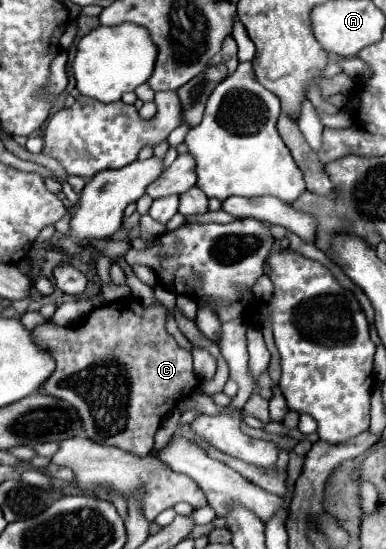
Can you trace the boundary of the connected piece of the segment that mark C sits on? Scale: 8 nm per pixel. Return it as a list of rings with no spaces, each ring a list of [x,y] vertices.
[[[110,303],[94,309],[78,327],[56,327],[52,323],[42,323],[32,331],[32,339],[56,361],[54,373],[44,381],[38,393],[70,403],[78,411],[88,439],[100,445],[118,447],[136,457],[146,457],[150,453],[160,421],[176,407],[180,399],[192,395],[196,391],[194,387],[200,385],[192,365],[192,353],[180,347],[166,331],[164,305],[144,307],[138,303],[138,311],[130,311],[122,303]]]

